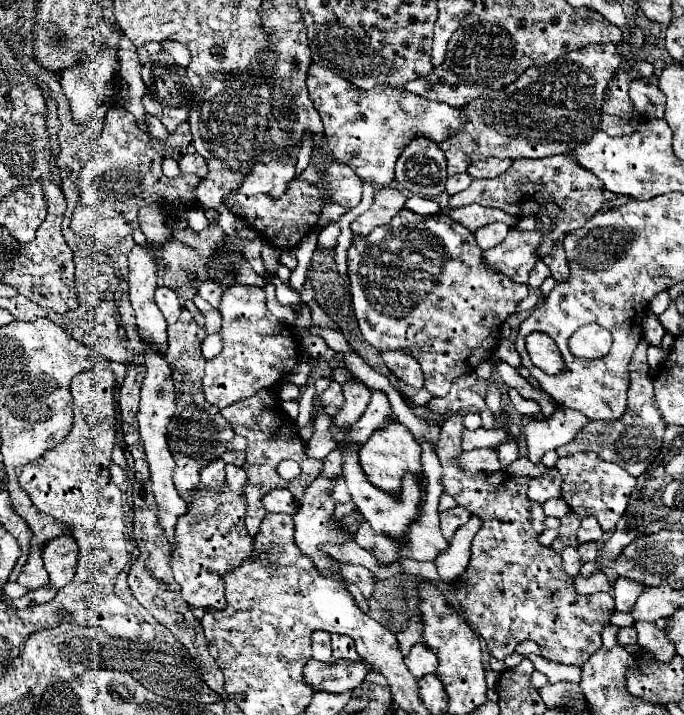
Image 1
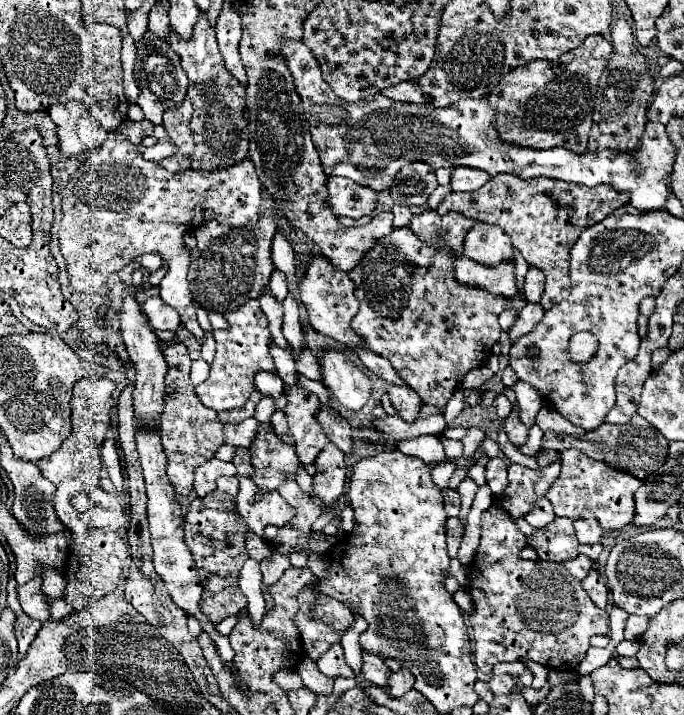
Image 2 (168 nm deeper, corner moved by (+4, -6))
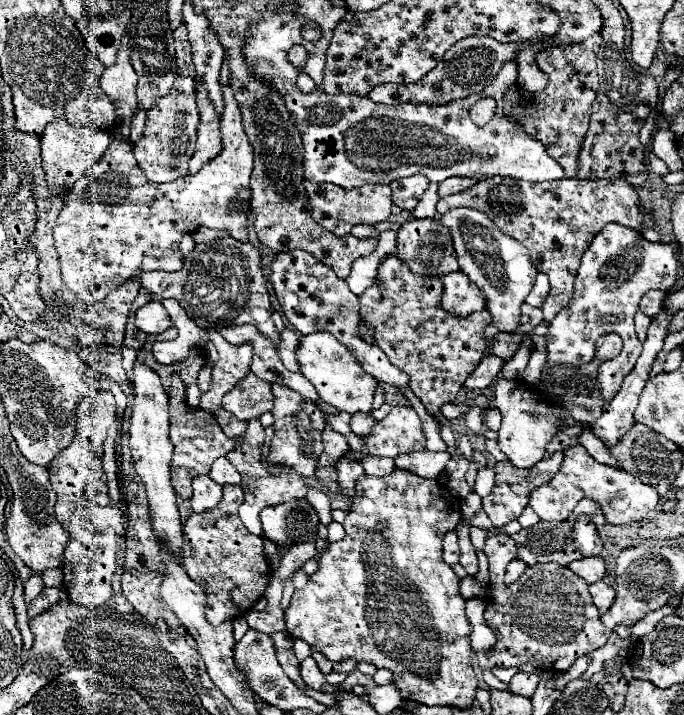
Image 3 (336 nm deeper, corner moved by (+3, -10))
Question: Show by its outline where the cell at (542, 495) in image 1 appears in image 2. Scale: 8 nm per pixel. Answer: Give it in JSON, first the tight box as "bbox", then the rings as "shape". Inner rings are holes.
{"bbox":[493,464,561,518],"shape":[[[521,464],[507,468],[509,472],[509,486],[503,490],[503,494],[493,496],[493,506],[503,508],[513,518],[523,518],[531,504],[535,504],[537,498],[543,498],[547,488],[553,484],[553,480],[561,472],[561,464],[549,464],[545,468],[525,468]]]}

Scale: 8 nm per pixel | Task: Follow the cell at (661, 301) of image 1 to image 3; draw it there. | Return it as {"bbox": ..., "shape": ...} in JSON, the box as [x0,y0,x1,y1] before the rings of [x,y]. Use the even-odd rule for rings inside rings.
{"bbox":[640,290,664,316],"shape":[[[650,290],[642,296],[640,300],[640,312],[646,314],[646,316],[656,316],[660,312],[660,306],[662,306],[662,298],[664,298],[664,292],[660,290]]]}

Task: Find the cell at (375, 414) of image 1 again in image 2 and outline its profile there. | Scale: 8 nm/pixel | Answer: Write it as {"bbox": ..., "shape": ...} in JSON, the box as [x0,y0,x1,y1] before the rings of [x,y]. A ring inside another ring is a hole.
{"bbox":[283,386,329,464],"shape":[[[287,386],[285,396],[287,406],[283,412],[289,422],[289,436],[293,438],[295,452],[301,464],[313,464],[317,454],[329,442],[315,418],[320,408],[319,399],[299,386]]]}

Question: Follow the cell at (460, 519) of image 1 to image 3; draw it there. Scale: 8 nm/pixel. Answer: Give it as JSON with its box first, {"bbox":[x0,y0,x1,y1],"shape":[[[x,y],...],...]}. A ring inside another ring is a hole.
{"bbox":[444,530,460,566],"shape":[[[450,530],[446,536],[444,536],[444,560],[454,566],[460,558],[460,548],[458,548],[458,538],[456,538],[456,532]]]}

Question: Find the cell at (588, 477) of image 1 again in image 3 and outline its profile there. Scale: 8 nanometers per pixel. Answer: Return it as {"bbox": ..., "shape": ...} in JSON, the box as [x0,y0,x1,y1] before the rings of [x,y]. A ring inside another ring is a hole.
{"bbox":[530,446,660,526],"shape":[[[572,446],[572,448],[564,450],[564,462],[562,462],[558,474],[554,476],[554,480],[550,480],[550,484],[536,488],[536,492],[530,494],[530,506],[542,520],[564,522],[582,498],[594,500],[602,508],[606,522],[610,522],[614,526],[642,522],[642,520],[650,518],[656,512],[658,502],[660,502],[656,488],[636,480],[632,474],[628,474],[620,468],[612,468],[612,466],[604,466],[604,464],[596,462],[584,450],[584,446]]]}

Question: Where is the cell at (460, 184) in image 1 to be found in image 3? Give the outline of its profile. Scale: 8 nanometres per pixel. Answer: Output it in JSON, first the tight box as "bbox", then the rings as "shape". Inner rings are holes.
{"bbox":[414,182,440,218],"shape":[[[430,182],[428,190],[424,192],[424,196],[420,198],[418,206],[414,208],[414,218],[436,218],[436,202],[440,200],[438,196],[438,184]]]}

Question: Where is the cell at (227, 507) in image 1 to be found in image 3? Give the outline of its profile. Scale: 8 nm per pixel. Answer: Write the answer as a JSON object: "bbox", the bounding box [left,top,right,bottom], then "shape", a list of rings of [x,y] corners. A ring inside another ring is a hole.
{"bbox":[182,484,272,626],"shape":[[[224,484],[224,496],[220,504],[204,514],[190,514],[182,528],[182,564],[186,574],[206,588],[206,620],[216,626],[226,620],[236,620],[244,616],[272,578],[268,560],[262,552],[262,538],[252,536],[238,518],[238,506],[244,502],[244,490],[240,486]]]}

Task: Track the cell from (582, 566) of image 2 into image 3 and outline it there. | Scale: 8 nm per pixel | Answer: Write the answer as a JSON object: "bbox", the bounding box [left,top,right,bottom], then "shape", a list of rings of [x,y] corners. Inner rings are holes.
{"bbox":[568,558,606,584],"shape":[[[580,558],[580,560],[574,560],[572,564],[568,564],[568,568],[574,574],[578,574],[580,578],[584,578],[588,584],[602,580],[606,574],[606,566],[604,566],[602,558]]]}

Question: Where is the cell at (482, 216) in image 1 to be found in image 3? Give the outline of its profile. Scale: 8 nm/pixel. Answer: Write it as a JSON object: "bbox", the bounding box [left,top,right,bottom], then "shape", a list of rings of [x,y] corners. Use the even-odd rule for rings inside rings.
{"bbox":[398,218,460,276],"shape":[[[412,218],[404,222],[404,226],[398,230],[398,254],[410,264],[412,272],[422,276],[442,276],[456,272],[460,268],[456,260],[456,252],[452,248],[452,236],[448,228],[444,228],[436,218],[434,220]]]}

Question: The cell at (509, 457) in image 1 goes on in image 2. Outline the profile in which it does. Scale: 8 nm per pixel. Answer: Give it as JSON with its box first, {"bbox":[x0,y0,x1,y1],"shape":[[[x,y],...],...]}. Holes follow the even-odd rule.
{"bbox":[485,458,507,494],"shape":[[[493,458],[487,462],[485,480],[493,494],[503,492],[503,488],[507,488],[507,464],[503,458]]]}

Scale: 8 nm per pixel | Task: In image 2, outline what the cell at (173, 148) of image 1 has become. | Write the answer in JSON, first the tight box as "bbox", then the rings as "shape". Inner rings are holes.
{"bbox":[117,119,153,153],"shape":[[[144,119],[140,122],[130,120],[123,121],[117,128],[118,132],[126,136],[143,153],[144,147],[141,144],[144,138],[153,135],[153,124]]]}

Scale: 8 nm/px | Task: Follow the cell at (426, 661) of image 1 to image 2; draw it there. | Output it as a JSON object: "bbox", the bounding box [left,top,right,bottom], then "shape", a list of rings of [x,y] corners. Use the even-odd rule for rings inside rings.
{"bbox":[387,668,415,698],"shape":[[[403,668],[403,670],[395,672],[395,674],[389,678],[389,684],[387,684],[387,694],[389,694],[391,698],[401,698],[407,690],[411,690],[413,682],[415,682],[413,674],[411,674],[411,672],[407,672],[407,670]]]}

